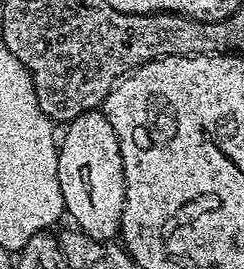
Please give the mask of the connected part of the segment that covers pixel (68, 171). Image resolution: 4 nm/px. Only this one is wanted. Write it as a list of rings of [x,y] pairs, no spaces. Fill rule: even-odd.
[[[102,110],[86,111],[66,124],[61,142],[57,147],[59,156],[59,184],[63,194],[63,206],[68,216],[75,218],[75,223],[82,234],[96,241],[111,241],[120,234],[121,213],[125,201],[125,177],[123,176],[123,158]]]

